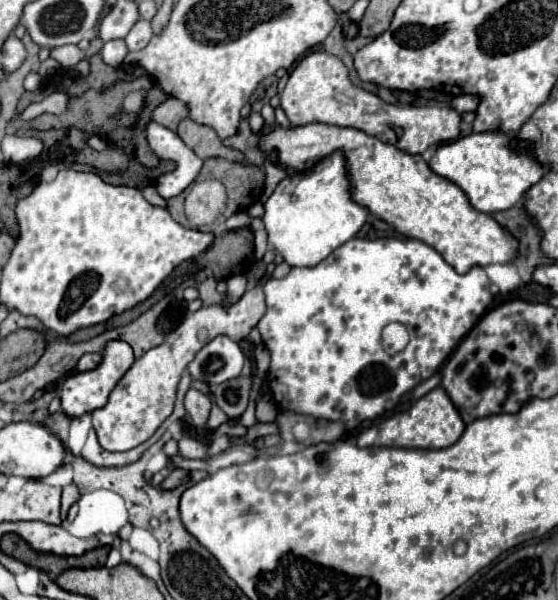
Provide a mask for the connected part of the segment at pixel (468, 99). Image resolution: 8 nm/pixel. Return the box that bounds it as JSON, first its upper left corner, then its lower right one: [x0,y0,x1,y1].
[452,94,480,112]

